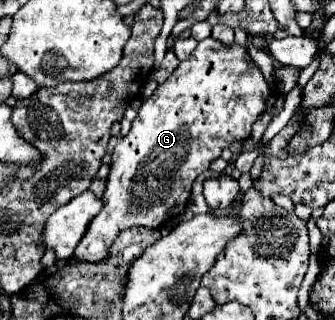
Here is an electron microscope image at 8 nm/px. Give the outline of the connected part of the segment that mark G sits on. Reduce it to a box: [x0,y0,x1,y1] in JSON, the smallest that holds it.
[73,39,273,261]

